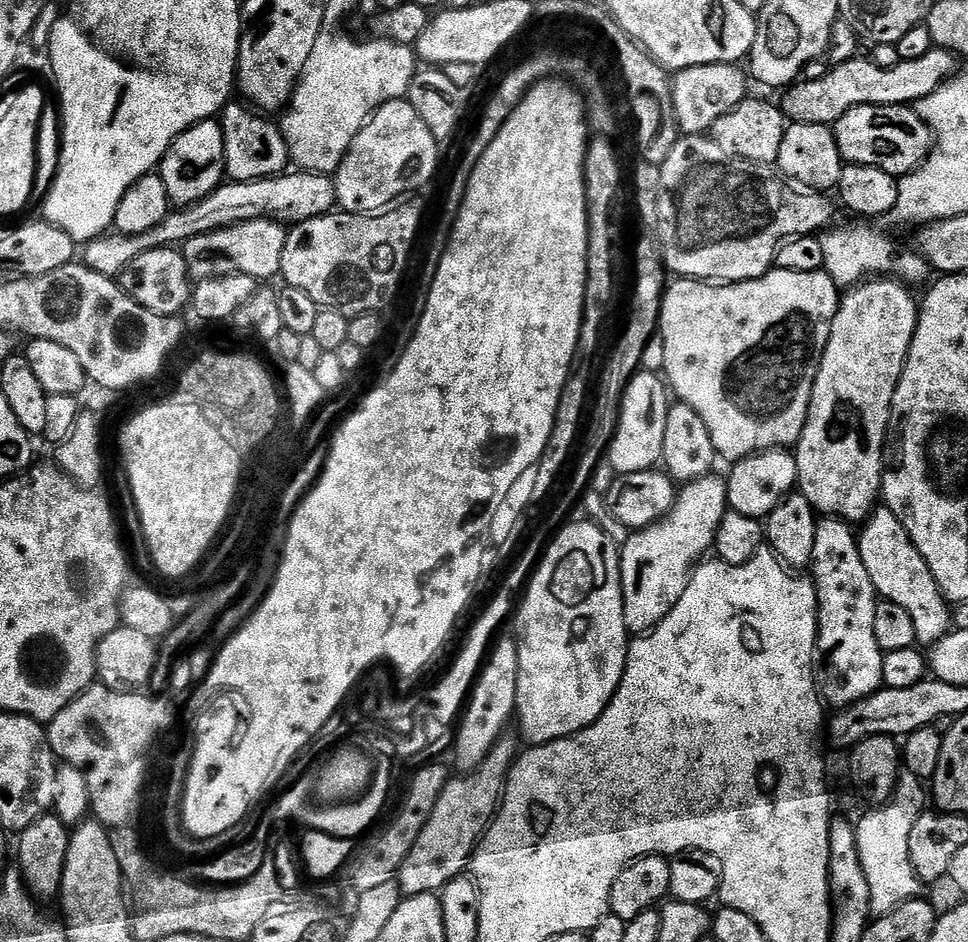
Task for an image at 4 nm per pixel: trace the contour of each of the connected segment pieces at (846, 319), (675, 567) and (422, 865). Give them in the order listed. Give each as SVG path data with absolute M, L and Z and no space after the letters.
M872 278L843 293L840 309L832 323L832 337L828 340L814 382L806 426L800 441L794 445L799 495L805 496L817 513L839 516L853 526L863 525L867 521L882 496L892 403L904 373L904 363L918 319L917 297L915 300L907 291L911 292L895 278Z
M709 474L687 481L679 489L676 505L664 519L629 535L632 537L622 544L620 554L624 621L629 633L651 632L670 610L674 610L678 598L682 598L686 590L694 565L701 559L699 556L715 545L716 531L727 511L728 485L716 474Z
M505 734L492 747L492 753L475 772L460 774L445 784L422 834L412 841L408 856L398 873L398 887L404 896L423 892L439 893L456 876L469 867L480 837L492 823L504 795L508 772L518 755L516 740Z

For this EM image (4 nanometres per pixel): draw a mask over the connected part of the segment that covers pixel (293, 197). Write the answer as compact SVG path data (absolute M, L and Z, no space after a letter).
M288 170L281 175L263 179L221 183L197 204L175 209L180 216L180 246L190 238L205 236L234 224L251 220L275 220L288 226L306 222L310 218L326 216L337 207L336 182L331 175L322 172Z

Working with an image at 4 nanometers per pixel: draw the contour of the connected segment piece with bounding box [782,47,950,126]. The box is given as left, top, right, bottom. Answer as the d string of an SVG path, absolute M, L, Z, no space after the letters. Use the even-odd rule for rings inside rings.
M933 47L931 51L925 56L904 60L901 64L894 65L893 68L879 68L878 65L871 64L868 60L848 60L845 64L830 69L825 76L820 76L817 80L801 79L793 83L783 93L785 96L782 111L793 124L832 126L838 118L842 118L842 114L846 114L846 110L854 110L854 106L863 104L915 105L916 101L929 96L950 76L948 49Z

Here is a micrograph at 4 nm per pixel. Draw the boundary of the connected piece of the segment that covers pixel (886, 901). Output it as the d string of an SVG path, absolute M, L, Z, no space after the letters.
M901 771L896 781L896 791L887 804L873 807L855 825L858 854L862 858L862 870L866 870L866 882L870 882L870 906L873 917L889 916L892 911L921 895L922 885L910 862L910 829L926 810L925 781L913 772Z

